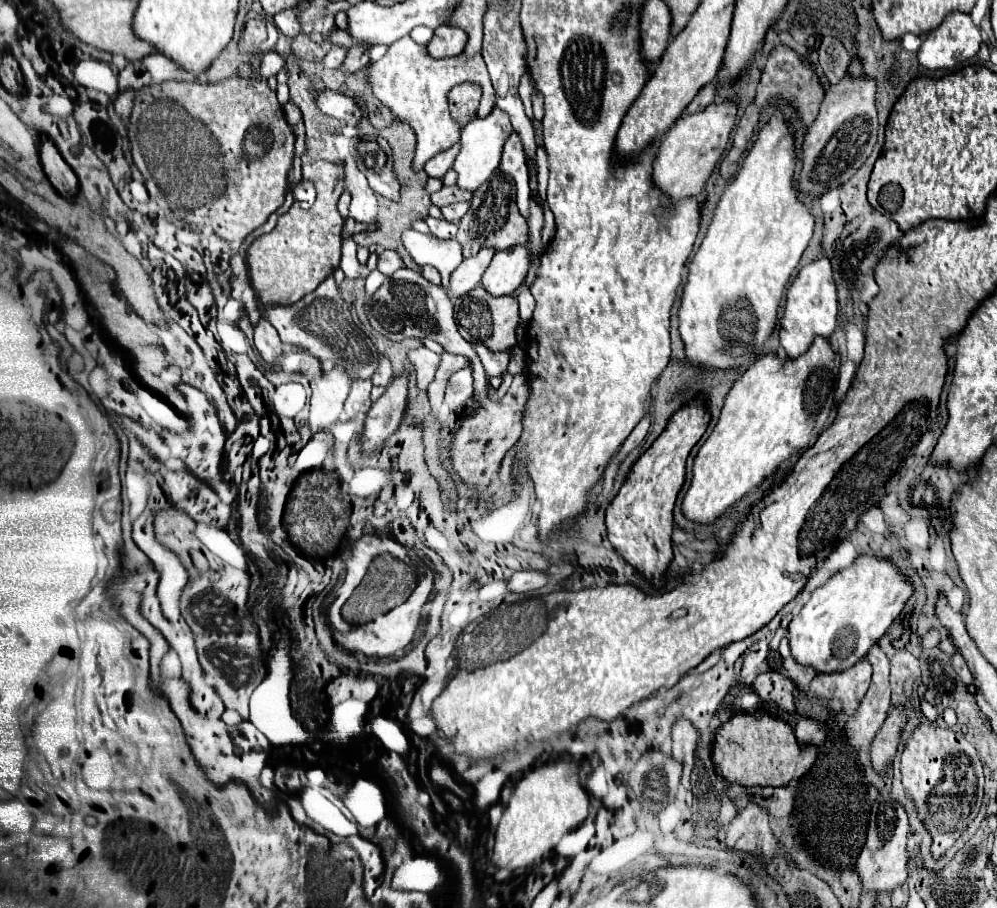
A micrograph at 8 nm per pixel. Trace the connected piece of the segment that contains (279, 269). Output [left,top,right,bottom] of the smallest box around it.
[245,161,343,307]

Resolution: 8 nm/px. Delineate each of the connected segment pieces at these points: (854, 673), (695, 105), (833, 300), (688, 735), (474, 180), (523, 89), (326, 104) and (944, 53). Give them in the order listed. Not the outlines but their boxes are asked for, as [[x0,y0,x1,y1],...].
[[807,659,871,721],[687,83,715,113],[779,257,837,359],[673,719,697,791],[453,109,513,191],[518,73,534,119],[317,89,361,137],[917,13,981,71]]

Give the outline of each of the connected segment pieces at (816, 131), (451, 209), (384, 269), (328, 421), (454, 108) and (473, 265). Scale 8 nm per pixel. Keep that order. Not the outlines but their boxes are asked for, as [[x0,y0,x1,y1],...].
[[799,75,877,199],[441,203,469,221],[377,251,403,275],[309,367,351,433],[447,83,481,127],[447,247,493,299]]

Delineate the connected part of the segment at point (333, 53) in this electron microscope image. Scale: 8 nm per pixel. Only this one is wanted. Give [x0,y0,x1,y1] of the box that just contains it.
[321,47,347,69]

